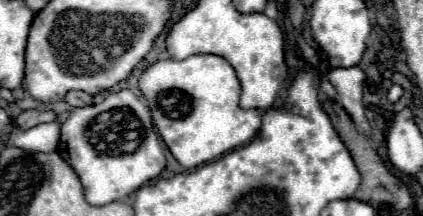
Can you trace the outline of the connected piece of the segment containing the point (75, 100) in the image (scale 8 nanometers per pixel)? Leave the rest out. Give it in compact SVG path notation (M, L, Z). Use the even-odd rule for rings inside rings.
M72 91L64 97L64 101L68 101L72 107L86 107L86 105L94 103L94 97L84 93L84 91Z

